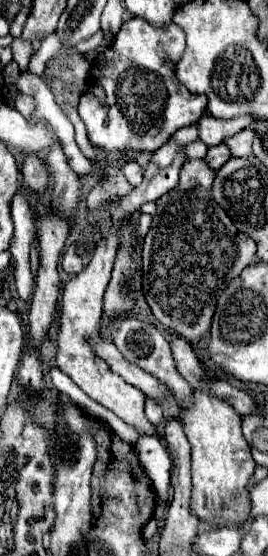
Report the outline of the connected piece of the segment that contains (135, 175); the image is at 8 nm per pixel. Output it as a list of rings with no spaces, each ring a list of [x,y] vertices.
[[[127,162],[127,164],[123,164],[123,174],[125,174],[125,178],[129,180],[131,186],[139,186],[139,184],[141,184],[143,170],[141,170],[139,164],[135,164],[135,162]]]

